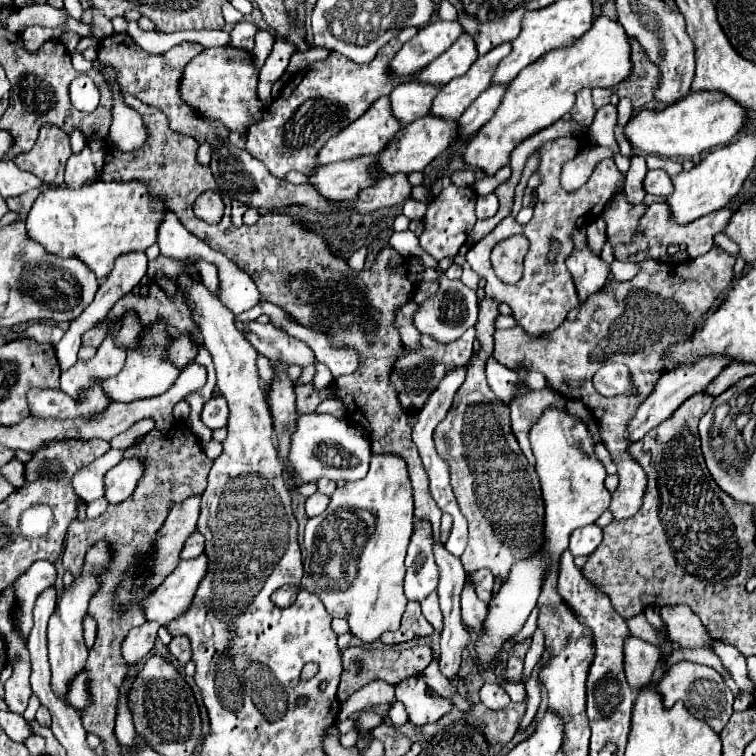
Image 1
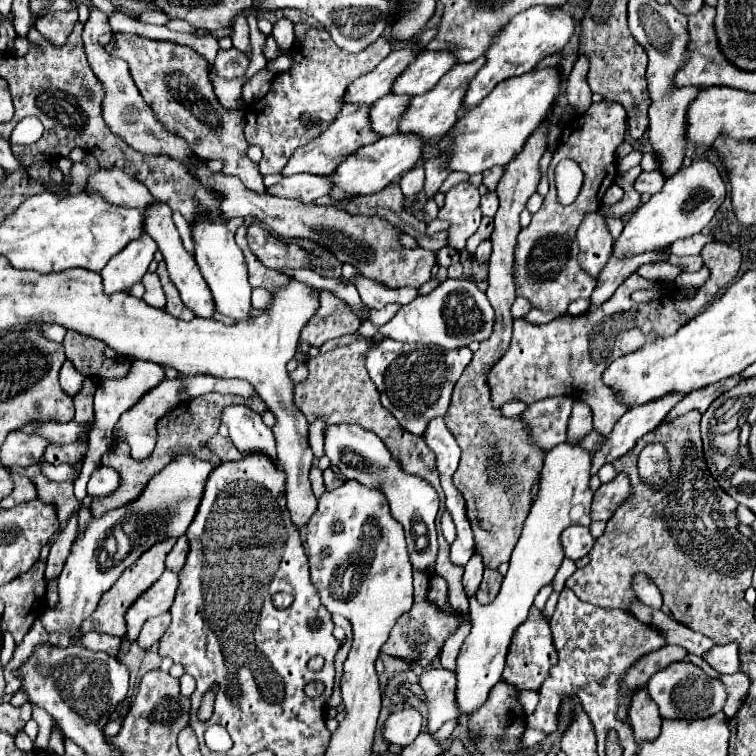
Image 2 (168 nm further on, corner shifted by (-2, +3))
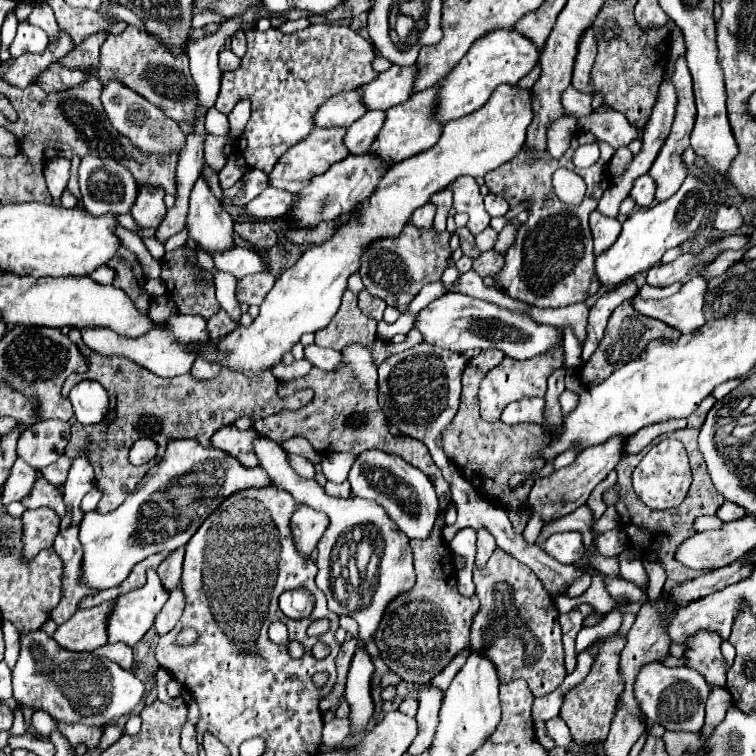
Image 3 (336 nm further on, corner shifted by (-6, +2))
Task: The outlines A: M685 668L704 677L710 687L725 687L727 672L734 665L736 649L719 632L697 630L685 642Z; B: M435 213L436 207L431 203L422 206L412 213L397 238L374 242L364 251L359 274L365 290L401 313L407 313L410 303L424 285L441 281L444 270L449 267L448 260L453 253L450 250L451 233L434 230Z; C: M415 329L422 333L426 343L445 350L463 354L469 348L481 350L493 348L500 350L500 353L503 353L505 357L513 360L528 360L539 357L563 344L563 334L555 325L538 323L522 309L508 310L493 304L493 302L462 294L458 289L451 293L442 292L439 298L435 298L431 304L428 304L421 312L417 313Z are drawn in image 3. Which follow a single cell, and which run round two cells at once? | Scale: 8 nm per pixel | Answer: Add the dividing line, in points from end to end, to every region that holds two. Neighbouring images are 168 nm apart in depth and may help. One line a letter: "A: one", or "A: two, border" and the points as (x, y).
A: two, border (723, 639), (719, 646), (726, 664), (724, 668), (726, 672)
B: two, border (408, 223), (417, 228), (432, 228)
C: one

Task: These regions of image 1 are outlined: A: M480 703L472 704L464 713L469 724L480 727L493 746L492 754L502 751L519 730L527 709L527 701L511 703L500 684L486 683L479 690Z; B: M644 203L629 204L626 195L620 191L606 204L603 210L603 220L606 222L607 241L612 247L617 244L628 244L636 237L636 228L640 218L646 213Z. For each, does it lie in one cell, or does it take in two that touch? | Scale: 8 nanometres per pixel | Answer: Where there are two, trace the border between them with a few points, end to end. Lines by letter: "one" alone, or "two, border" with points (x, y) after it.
A: two, border (480, 703), (494, 710), (502, 709), (508, 703), (511, 703)
B: one

